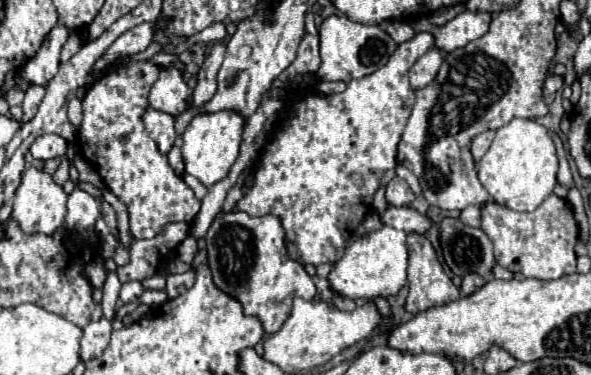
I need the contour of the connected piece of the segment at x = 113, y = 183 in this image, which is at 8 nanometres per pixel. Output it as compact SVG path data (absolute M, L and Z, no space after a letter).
M130 62L128 66L110 72L94 82L88 88L82 104L74 92L74 98L66 106L68 122L76 128L76 133L82 122L78 132L78 146L84 159L76 155L72 165L78 170L81 182L91 183L100 189L106 188L105 184L108 186L108 190L102 190L102 194L116 210L120 244L126 250L130 250L132 236L136 240L154 238L166 224L192 224L196 214L200 212L200 200L194 196L192 188L180 176L176 176L176 172L168 164L168 158L160 154L158 144L150 140L142 124L142 114L148 106L148 90L156 82L158 70L160 68L150 62Z

